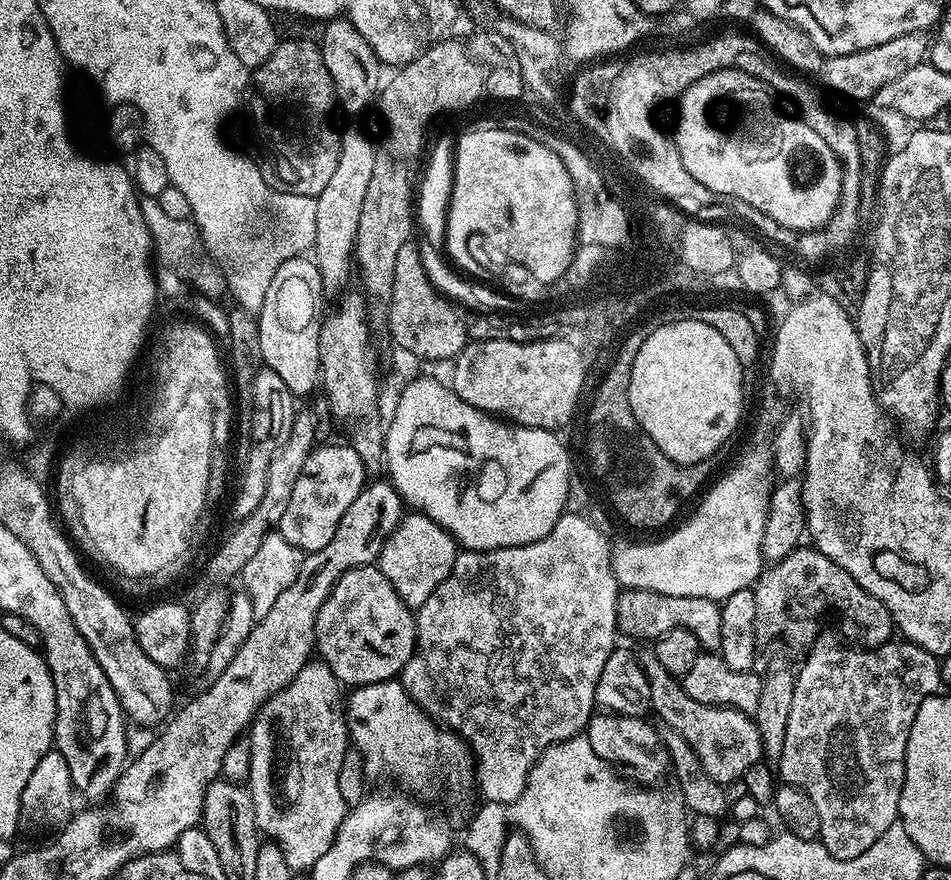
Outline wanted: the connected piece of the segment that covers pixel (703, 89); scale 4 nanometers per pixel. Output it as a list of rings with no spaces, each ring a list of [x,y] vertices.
[[[725,66],[719,68],[716,72],[711,72],[705,76],[700,76],[692,82],[692,85],[685,90],[679,98],[678,107],[680,107],[680,121],[676,124],[676,132],[674,128],[674,139],[678,150],[682,154],[682,162],[686,166],[686,170],[690,170],[690,174],[694,174],[694,178],[698,178],[698,182],[702,182],[702,186],[706,186],[712,192],[716,192],[721,198],[731,198],[741,200],[742,202],[750,202],[750,206],[754,206],[754,210],[761,217],[769,216],[776,224],[781,224],[781,229],[790,232],[799,232],[801,234],[811,233],[813,230],[819,230],[831,221],[836,208],[839,206],[840,195],[842,194],[842,170],[838,158],[834,154],[834,150],[830,150],[830,146],[826,146],[826,142],[819,137],[806,124],[806,122],[796,114],[787,116],[782,109],[776,105],[777,97],[766,83],[750,74],[740,72],[735,66]]]

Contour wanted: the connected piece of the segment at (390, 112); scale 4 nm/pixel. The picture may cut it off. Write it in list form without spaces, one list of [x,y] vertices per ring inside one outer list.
[[[445,38],[432,44],[422,53],[421,56],[415,56],[410,63],[403,65],[400,72],[392,81],[383,85],[382,91],[378,96],[378,106],[380,112],[384,115],[384,120],[388,123],[388,136],[397,148],[395,155],[400,157],[412,156],[420,148],[420,143],[424,140],[424,131],[428,128],[428,123],[435,116],[440,116],[443,112],[460,112],[463,108],[468,108],[471,104],[476,104],[486,92],[486,73],[484,65],[472,55],[467,47],[464,48],[453,38]]]

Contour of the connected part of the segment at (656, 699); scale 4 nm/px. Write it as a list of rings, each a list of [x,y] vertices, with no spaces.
[[[655,651],[639,653],[638,659],[648,678],[651,711],[658,714],[667,729],[679,733],[686,740],[698,755],[703,770],[710,778],[719,784],[730,786],[734,781],[741,781],[751,766],[761,763],[763,743],[755,719],[751,715],[736,708],[722,708],[695,701],[686,692],[683,683],[658,661]]]

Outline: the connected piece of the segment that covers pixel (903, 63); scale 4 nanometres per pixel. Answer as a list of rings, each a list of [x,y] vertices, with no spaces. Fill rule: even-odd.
[[[921,33],[902,35],[880,46],[867,47],[866,50],[854,51],[852,54],[825,57],[818,76],[838,93],[856,100],[867,101],[881,85],[923,63],[927,59],[928,51],[929,43]]]

